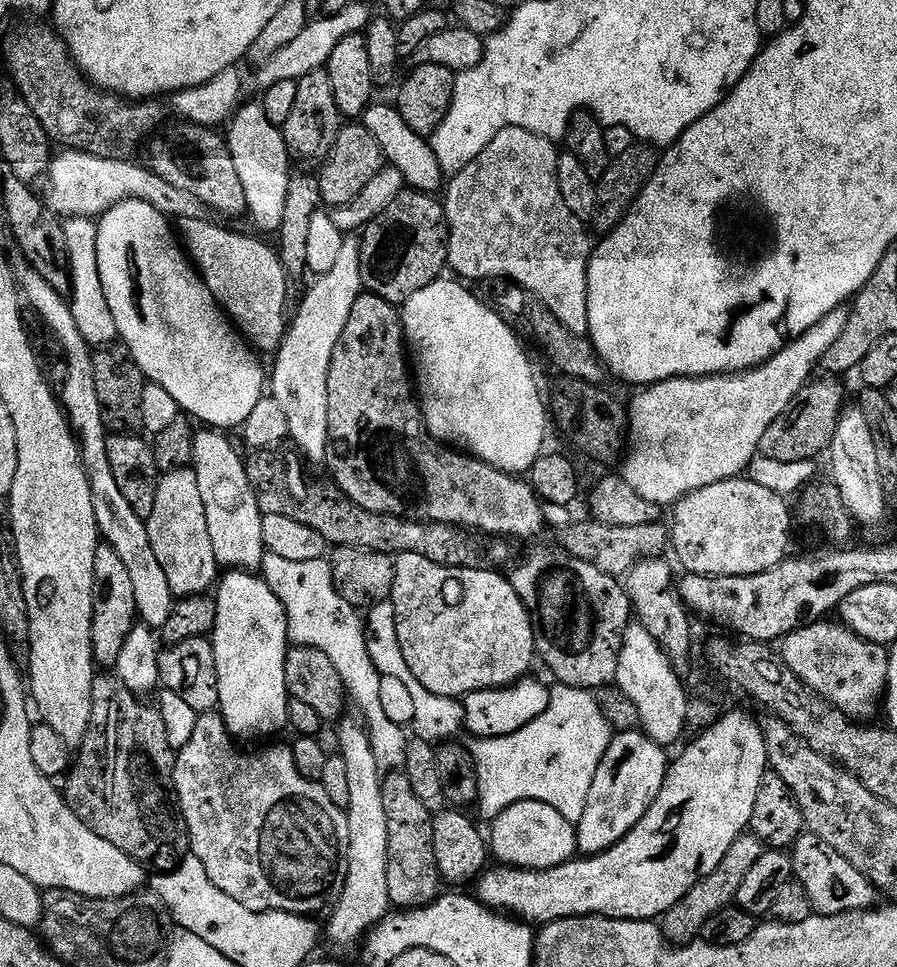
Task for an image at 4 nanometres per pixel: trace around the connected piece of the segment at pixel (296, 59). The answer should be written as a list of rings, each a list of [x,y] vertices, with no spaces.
[[[351,2],[342,13],[335,14],[333,17],[323,17],[320,20],[321,24],[309,23],[308,28],[302,30],[302,34],[298,34],[294,42],[290,42],[290,46],[278,49],[269,60],[263,61],[261,68],[264,69],[256,76],[257,82],[260,83],[259,87],[265,89],[283,80],[299,82],[302,77],[323,69],[328,63],[330,54],[334,54],[334,46],[338,46],[342,38],[361,35],[367,29],[368,21],[373,19],[373,16],[374,12],[371,12],[366,5]]]

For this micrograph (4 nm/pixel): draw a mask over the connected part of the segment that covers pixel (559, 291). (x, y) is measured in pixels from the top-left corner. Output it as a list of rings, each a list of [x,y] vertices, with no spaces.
[[[504,128],[492,141],[478,158],[474,158],[461,172],[455,173],[447,181],[446,193],[448,197],[443,197],[444,214],[448,221],[448,234],[453,241],[460,240],[460,272],[464,276],[505,276],[512,280],[513,285],[524,289],[525,293],[532,292],[537,301],[543,304],[552,315],[557,316],[564,327],[577,334],[587,333],[588,330],[588,264],[592,261],[594,251],[594,240],[588,237],[585,221],[582,221],[566,206],[562,198],[562,190],[558,186],[558,174],[556,173],[556,162],[558,159],[557,145],[546,139],[544,136],[534,134],[525,128]]]

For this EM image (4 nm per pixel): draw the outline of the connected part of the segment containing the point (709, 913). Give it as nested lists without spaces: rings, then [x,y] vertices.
[[[751,834],[739,836],[734,846],[726,850],[722,862],[718,862],[716,869],[709,876],[702,877],[690,890],[690,894],[686,894],[686,898],[679,900],[670,911],[664,913],[662,927],[665,936],[672,941],[673,945],[683,946],[693,943],[703,933],[706,918],[714,918],[718,910],[729,907],[735,901],[738,890],[746,879],[746,874],[753,868],[754,862],[762,858],[764,851],[766,851],[766,845],[756,836]]]

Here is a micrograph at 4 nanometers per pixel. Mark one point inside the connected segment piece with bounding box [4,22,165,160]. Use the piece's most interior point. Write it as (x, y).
(78, 115)

